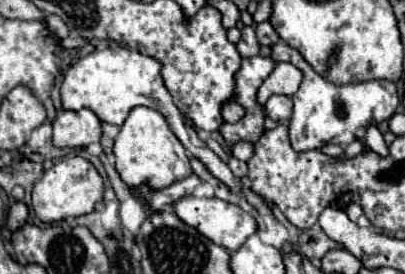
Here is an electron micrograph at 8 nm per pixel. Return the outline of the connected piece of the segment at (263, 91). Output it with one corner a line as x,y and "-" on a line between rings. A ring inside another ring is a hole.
279,62
271,72
271,76
259,88
259,94
257,94
259,104
265,104
273,94
293,96
301,84
301,76
303,74
293,64

